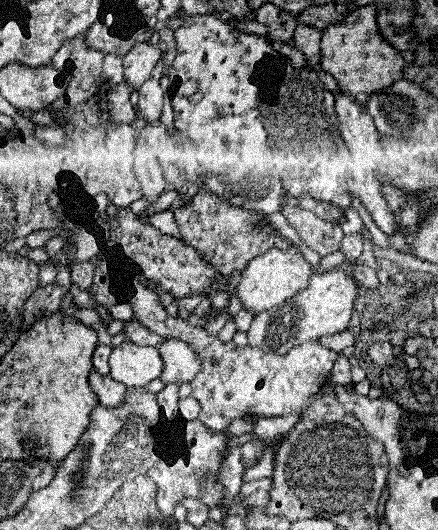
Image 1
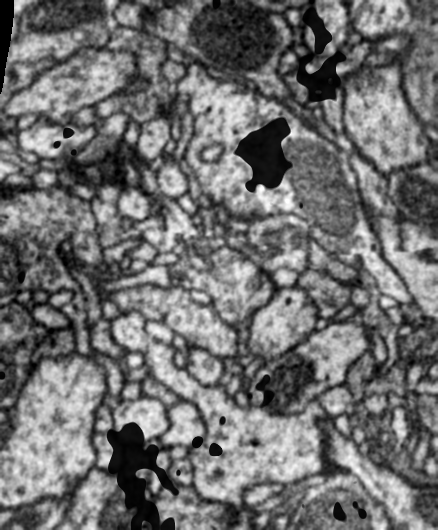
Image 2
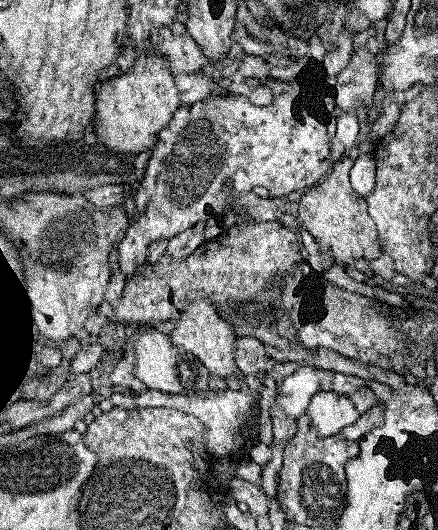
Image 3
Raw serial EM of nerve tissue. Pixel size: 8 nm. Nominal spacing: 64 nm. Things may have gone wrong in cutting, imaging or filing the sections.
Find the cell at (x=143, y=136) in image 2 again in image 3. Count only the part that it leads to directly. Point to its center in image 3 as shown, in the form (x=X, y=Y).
(x=357, y=83)

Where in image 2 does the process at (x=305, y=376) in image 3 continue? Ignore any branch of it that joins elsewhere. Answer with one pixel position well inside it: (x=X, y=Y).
(x=186, y=430)

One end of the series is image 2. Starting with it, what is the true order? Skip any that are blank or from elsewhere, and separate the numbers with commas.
2, 1, 3

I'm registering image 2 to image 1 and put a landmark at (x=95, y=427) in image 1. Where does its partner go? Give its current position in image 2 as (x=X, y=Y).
(x=90, y=482)

